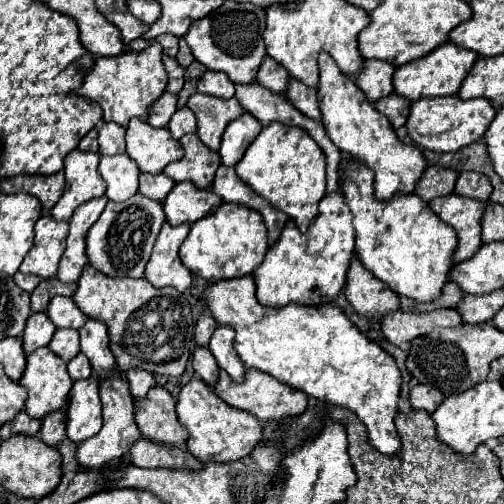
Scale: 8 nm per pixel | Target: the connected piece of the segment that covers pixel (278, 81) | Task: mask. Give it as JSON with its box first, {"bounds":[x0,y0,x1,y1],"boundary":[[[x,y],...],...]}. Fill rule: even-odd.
{"bounds":[256,57,290,95],"boundary":[[[266,57],[264,63],[262,63],[262,67],[260,67],[260,73],[258,73],[256,81],[260,85],[264,85],[266,89],[270,89],[272,93],[284,95],[286,89],[288,89],[290,75],[286,73],[286,69],[282,65],[278,65],[276,61],[272,61],[272,57]]]}

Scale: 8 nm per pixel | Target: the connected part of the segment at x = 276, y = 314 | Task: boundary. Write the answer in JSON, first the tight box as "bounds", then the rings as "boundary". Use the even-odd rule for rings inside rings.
{"bounds":[202,275,402,453],"boundary":[[[252,275],[218,281],[204,291],[202,299],[218,325],[228,325],[236,331],[234,349],[246,367],[268,373],[310,397],[354,411],[368,427],[370,443],[380,453],[400,453],[402,445],[394,417],[398,413],[402,375],[396,361],[376,343],[368,341],[338,307],[330,303],[318,307],[264,307],[256,299]]]}

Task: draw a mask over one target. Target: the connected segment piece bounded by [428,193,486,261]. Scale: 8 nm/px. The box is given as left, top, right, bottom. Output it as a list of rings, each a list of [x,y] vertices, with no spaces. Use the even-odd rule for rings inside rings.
[[[448,195],[448,197],[436,197],[428,203],[438,217],[454,227],[458,235],[458,249],[456,249],[456,261],[468,261],[472,253],[476,253],[482,245],[482,215],[486,209],[484,201],[468,199],[462,195]]]

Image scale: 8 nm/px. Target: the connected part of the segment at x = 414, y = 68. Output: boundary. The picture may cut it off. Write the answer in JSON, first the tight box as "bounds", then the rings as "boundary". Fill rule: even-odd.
{"bounds":[394,43,478,101],"boundary":[[[444,43],[438,49],[434,49],[432,53],[428,53],[422,59],[416,59],[412,63],[404,63],[400,67],[396,67],[394,71],[394,91],[400,97],[406,97],[410,101],[422,99],[422,97],[446,97],[446,95],[456,95],[464,77],[470,73],[472,65],[476,63],[478,55],[452,45],[452,43]]]}

